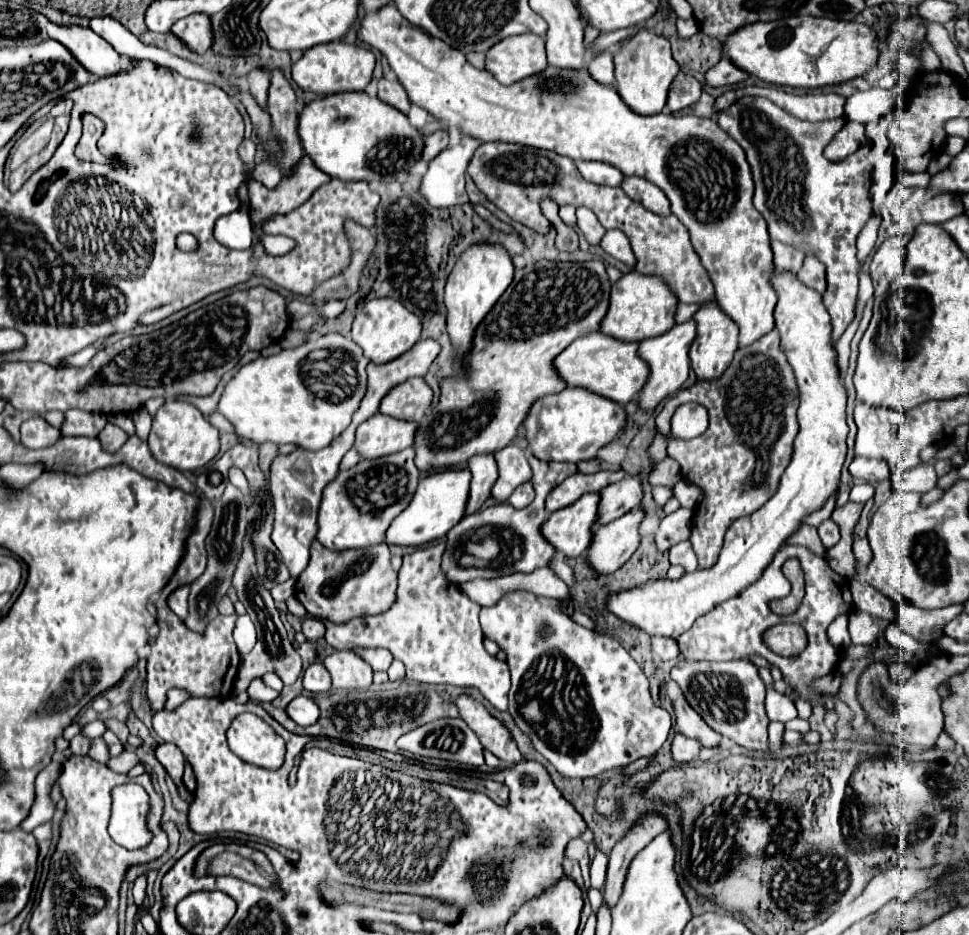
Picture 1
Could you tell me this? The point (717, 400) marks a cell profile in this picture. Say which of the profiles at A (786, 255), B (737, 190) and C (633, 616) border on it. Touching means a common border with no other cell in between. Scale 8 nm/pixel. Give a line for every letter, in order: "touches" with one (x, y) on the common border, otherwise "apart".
A: apart
B: touches (756, 339)
C: touches (790, 453)

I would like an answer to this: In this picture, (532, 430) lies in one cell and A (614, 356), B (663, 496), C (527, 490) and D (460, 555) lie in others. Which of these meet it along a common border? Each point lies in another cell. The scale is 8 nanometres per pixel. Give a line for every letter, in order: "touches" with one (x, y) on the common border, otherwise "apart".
A: touches (596, 394)
B: apart
C: apart
D: touches (548, 460)

